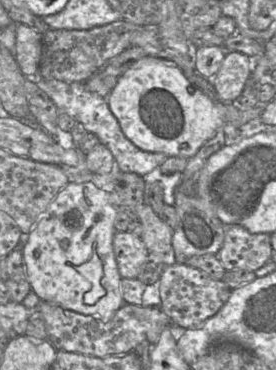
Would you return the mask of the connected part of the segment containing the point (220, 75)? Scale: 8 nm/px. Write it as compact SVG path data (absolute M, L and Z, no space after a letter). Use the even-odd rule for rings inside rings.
M227 52L222 64L213 77L213 84L220 99L233 103L243 93L251 76L253 59L244 53Z

